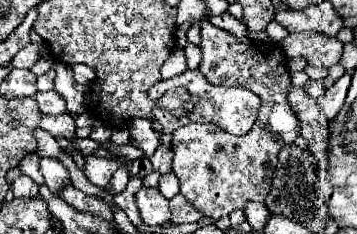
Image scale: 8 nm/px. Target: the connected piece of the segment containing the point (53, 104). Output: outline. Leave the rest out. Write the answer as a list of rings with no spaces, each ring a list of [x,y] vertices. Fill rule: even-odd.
[[[56,91],[36,93],[36,103],[42,113],[48,113],[48,115],[64,115],[66,113],[66,101]]]

